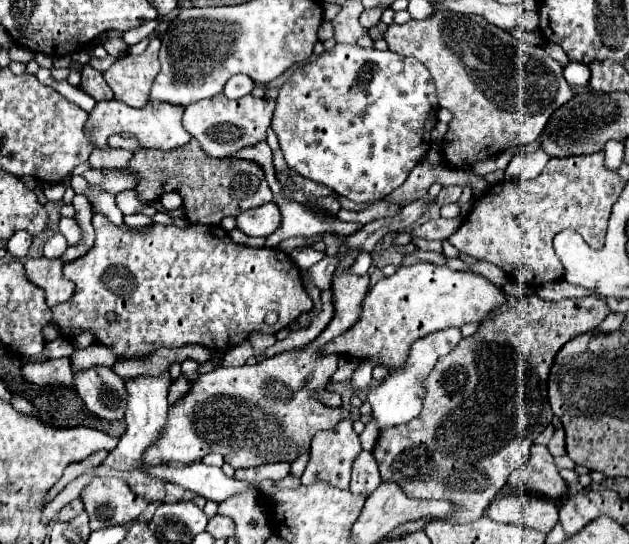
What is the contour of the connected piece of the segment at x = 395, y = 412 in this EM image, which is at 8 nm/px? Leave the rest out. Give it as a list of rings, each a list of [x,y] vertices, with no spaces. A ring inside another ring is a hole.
[[[446,328],[446,330],[438,330],[438,332],[432,332],[432,334],[416,340],[410,346],[404,366],[390,370],[390,374],[382,380],[382,384],[368,390],[368,402],[372,406],[372,414],[376,416],[380,428],[410,422],[412,418],[416,418],[422,412],[422,398],[426,394],[426,390],[424,390],[426,376],[430,374],[430,370],[434,368],[434,364],[440,356],[444,356],[452,348],[456,348],[460,338],[462,336],[460,336],[458,328]]]

